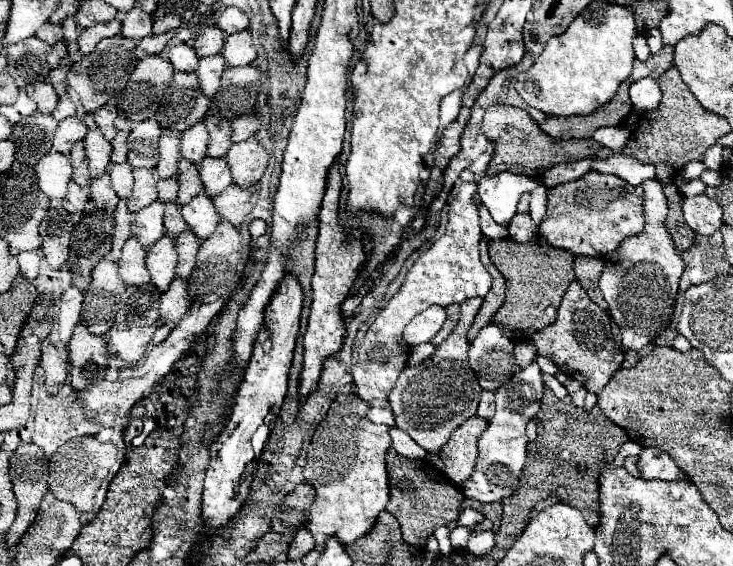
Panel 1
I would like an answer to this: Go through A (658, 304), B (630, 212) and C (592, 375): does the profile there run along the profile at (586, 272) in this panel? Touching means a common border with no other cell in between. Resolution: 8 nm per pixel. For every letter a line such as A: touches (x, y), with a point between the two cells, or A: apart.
A: touches (600, 288)
B: touches (590, 256)
C: touches (590, 297)

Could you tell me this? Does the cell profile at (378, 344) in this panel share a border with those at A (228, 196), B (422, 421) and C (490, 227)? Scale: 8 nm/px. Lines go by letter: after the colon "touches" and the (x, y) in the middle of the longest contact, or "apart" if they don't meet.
A: apart
B: touches (390, 392)
C: touches (479, 221)

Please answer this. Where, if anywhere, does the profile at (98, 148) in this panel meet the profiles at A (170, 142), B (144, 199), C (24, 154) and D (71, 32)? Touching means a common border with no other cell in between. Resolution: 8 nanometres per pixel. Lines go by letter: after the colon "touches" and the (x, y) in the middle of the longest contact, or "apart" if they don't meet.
A: apart
B: apart
C: apart
D: apart

